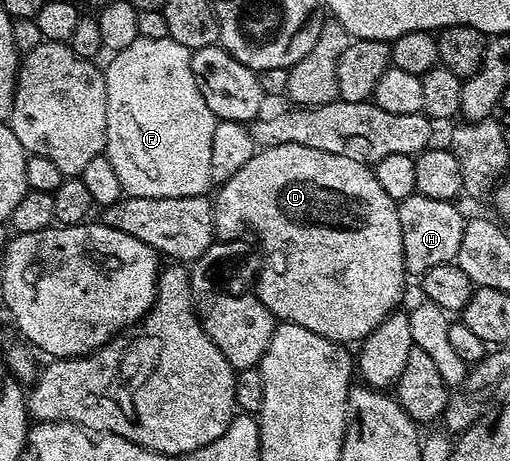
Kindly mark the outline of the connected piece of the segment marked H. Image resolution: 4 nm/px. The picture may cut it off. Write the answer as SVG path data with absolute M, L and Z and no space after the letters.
M412 194L398 203L400 237L404 241L404 265L411 276L420 277L436 265L453 263L460 253L467 216L454 201L435 201L432 197Z

